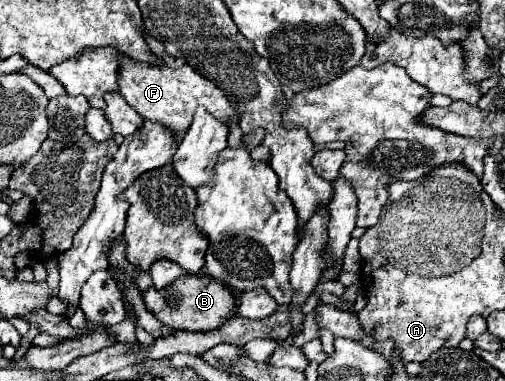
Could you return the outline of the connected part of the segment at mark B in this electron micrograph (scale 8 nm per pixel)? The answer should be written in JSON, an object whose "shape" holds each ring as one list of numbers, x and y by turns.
{"shape":[[187,274,187,278,179,278,179,282,173,282,171,286,165,286,163,290,149,288,143,292,143,300,147,308,167,326,173,330,187,330,187,332,207,332,213,328,219,328,223,320,235,312,237,298,229,290,229,286,223,286,223,282,213,280,207,274]]}

